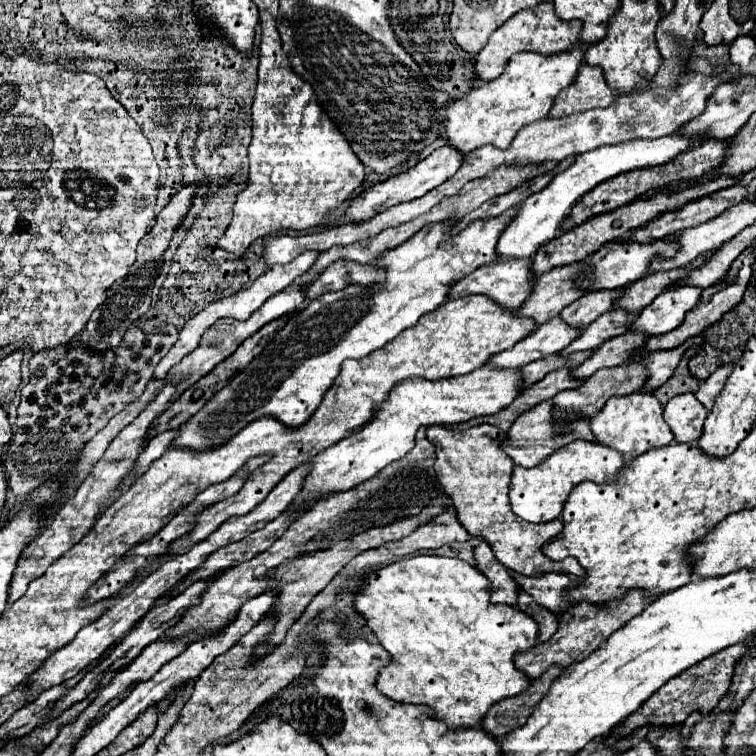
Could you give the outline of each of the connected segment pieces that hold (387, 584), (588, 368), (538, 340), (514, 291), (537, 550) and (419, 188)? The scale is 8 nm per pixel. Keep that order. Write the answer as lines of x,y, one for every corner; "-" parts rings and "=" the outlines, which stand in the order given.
414,556
410,560
402,560
402,562
394,562
390,566
384,566
380,570
376,570
374,574
370,574
364,582
364,586
358,588
358,596
354,600
354,608
368,620
368,626
374,630
374,634
378,636
380,644
390,652
390,666
382,668
378,674
378,690
402,704
426,704
428,708
432,708
434,718
440,722
446,722
448,730
458,730
458,728
476,728
482,724
484,714
490,710
490,706
494,706
496,702
516,696
522,690
526,690
526,686
530,686
530,678
524,676
524,672
518,672
514,666
514,654
518,652
526,652
532,646
538,644
538,624
534,622
534,618
530,618
528,614
522,614
518,608
506,606
506,604
492,604
490,602
490,582
468,562
458,560
458,558
444,558
444,556
=
628,332
628,334
622,334
622,336
614,336
614,338
606,340
602,346
598,346
588,360
584,360
580,366
572,368
572,378
584,380
600,368
620,366
630,358
630,354
634,350
638,350
642,346
644,346
644,338
640,334
=
552,318
550,322
538,326
532,334
522,338
514,348
498,352
490,358
492,368
522,368
534,360
556,354
566,348
574,338
578,338
580,330
570,328
560,318
=
530,258
528,260
492,262
488,266
476,268
472,274
460,278
460,282
452,282
452,286
448,290
448,300
470,296
470,294
482,294
482,296
488,296
490,300
494,300
498,306
502,306
506,310
514,310
514,308
522,306
522,302
526,300
532,282
534,282
534,276
530,272
=
476,424
468,430
446,430
442,426
428,428
428,440
436,446
436,474
444,492
452,498
460,524
472,534
486,540
494,556
514,572
524,576
542,576
546,572
564,572
576,578
586,578
586,570
578,560
552,562
542,554
542,544
562,530
560,520
546,524
530,524
512,512
508,490
514,470
512,458
500,448
504,434
490,424
=
446,144
446,146
438,148
438,150
434,150
428,158
420,160
420,162
418,162
414,168
410,168
408,172
398,174
398,176
390,176
388,180
384,180
384,182
380,182
380,184
368,188
368,190
362,192
358,198
354,198
352,204
350,204
350,208
346,210
346,216
342,218
342,222
368,220
368,218
372,218
374,214
378,214
378,212
382,212
382,210
386,210
386,208
390,208
390,206
394,206
394,204
408,202
408,200
414,200
414,198
424,196
428,190
434,190
436,186
440,186
442,182
446,182
446,178
452,178
452,176
460,170
464,158
466,158
466,156
464,156
460,150
456,150
454,146
450,146
450,144

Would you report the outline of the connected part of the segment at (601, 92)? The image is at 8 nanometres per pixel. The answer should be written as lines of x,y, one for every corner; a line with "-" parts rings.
582,64
574,86
568,86
558,94
554,108
550,110
550,118
564,118
592,108
608,108
614,104
616,96
618,92
606,84
600,66

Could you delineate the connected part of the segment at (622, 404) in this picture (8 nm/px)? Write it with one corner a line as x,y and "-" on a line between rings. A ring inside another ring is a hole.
650,392
612,396
604,404
604,408
590,420
590,430
602,446
614,448
620,454
630,454
630,458
638,458
648,448
660,448
674,440
672,430
662,418
662,404

